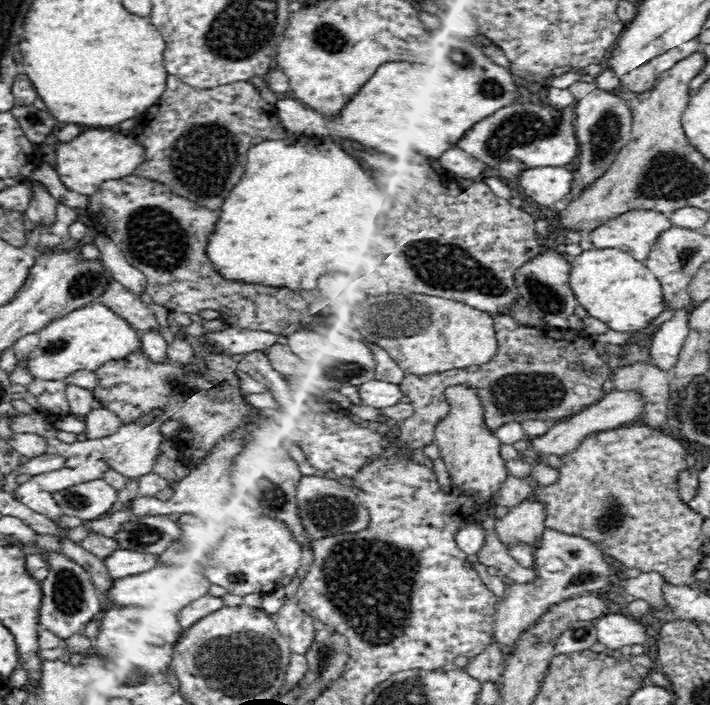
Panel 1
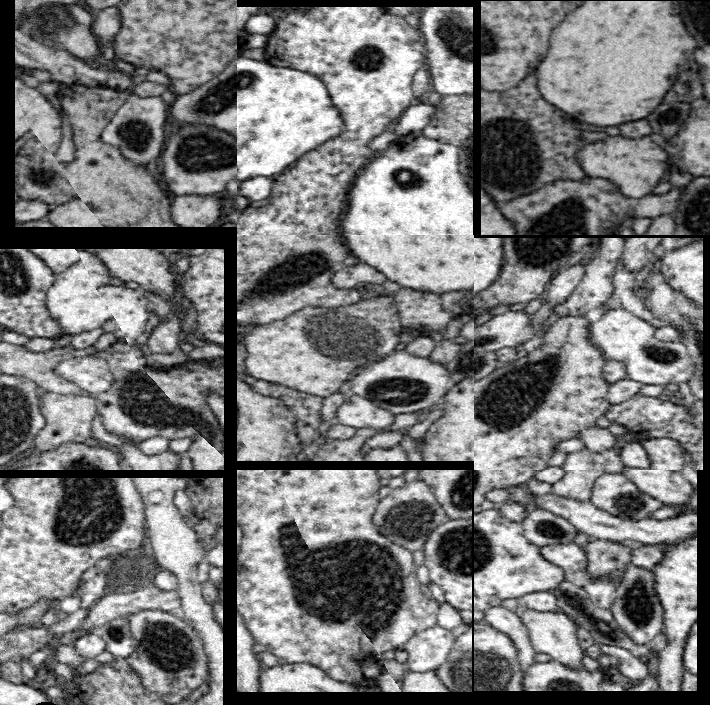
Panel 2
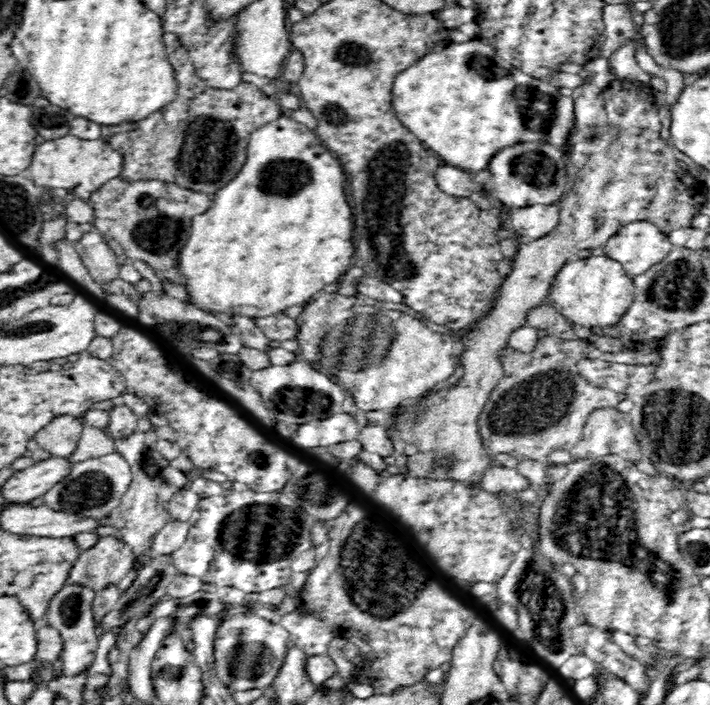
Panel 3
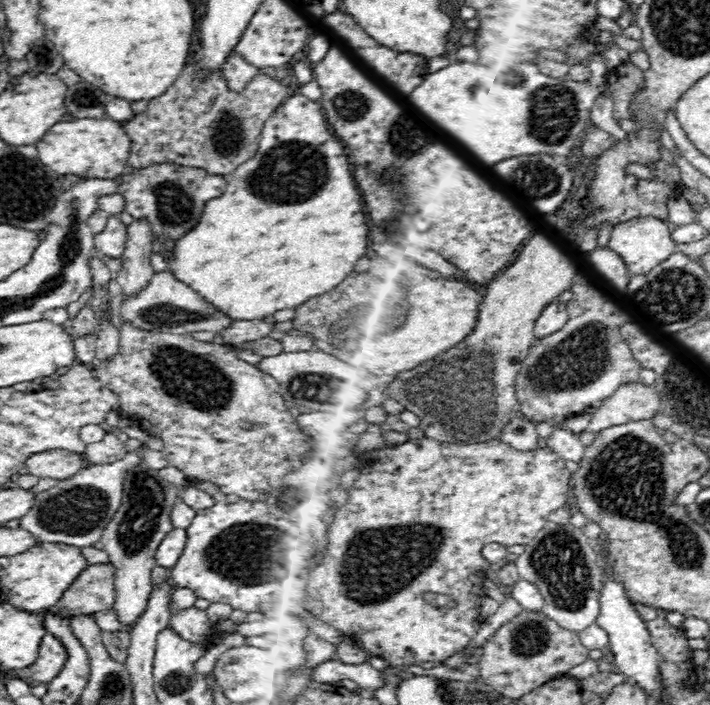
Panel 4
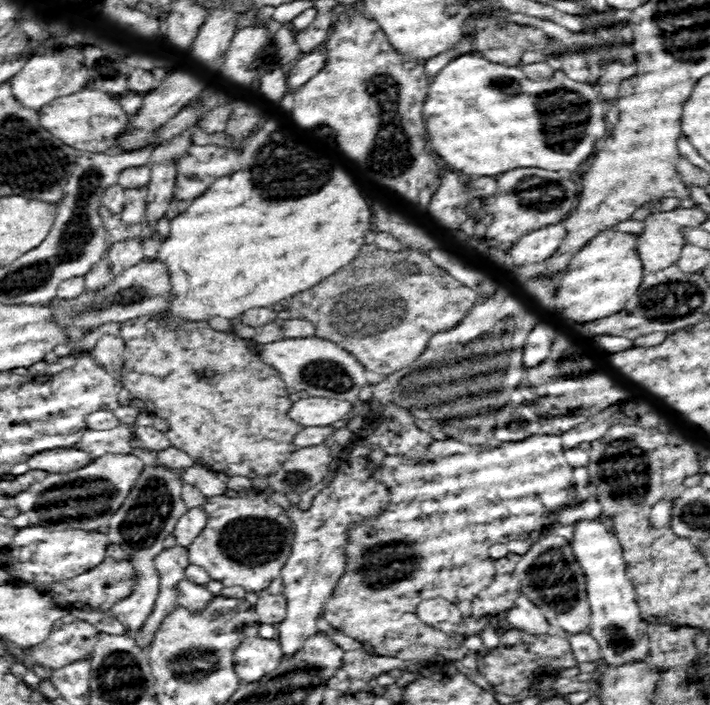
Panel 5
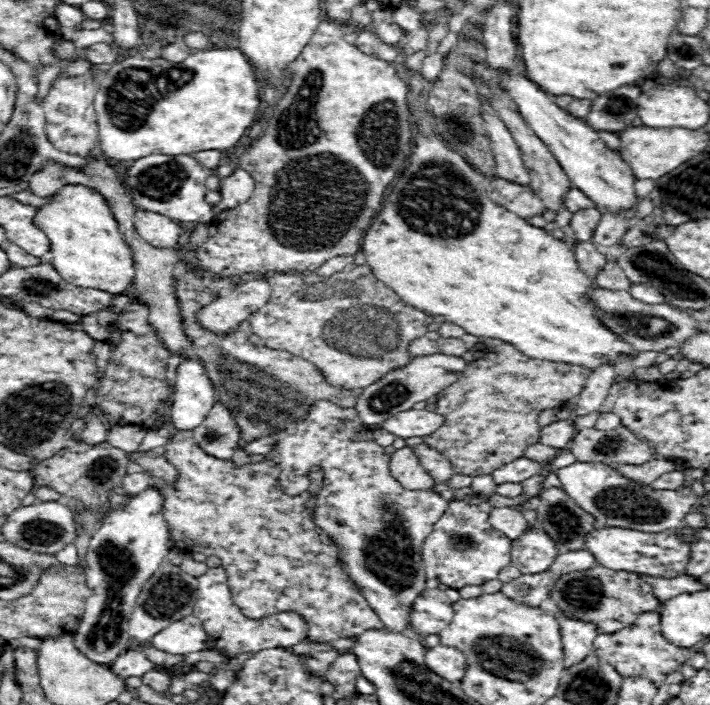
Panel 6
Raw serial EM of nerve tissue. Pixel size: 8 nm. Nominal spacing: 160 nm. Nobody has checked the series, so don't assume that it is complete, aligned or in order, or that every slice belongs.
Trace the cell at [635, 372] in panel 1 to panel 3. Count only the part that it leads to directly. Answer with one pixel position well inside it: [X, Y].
[607, 433]

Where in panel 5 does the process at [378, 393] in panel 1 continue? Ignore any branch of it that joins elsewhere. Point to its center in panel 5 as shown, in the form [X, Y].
[315, 412]

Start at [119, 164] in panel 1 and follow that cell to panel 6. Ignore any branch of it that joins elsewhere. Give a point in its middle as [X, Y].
[650, 153]

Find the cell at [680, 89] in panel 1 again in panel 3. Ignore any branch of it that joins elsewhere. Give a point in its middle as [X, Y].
[625, 176]

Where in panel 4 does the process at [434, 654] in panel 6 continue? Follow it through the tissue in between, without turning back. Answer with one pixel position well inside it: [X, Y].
[245, 673]

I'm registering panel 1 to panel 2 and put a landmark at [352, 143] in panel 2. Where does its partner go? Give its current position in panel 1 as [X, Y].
[352, 137]

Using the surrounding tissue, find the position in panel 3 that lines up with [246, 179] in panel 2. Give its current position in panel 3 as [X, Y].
[465, 165]

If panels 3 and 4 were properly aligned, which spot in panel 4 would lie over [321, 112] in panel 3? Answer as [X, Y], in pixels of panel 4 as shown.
[338, 97]

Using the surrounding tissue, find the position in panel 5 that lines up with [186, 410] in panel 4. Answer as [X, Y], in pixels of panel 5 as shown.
[189, 400]

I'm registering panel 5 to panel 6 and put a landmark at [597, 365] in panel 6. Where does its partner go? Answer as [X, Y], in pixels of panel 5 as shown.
[118, 356]

